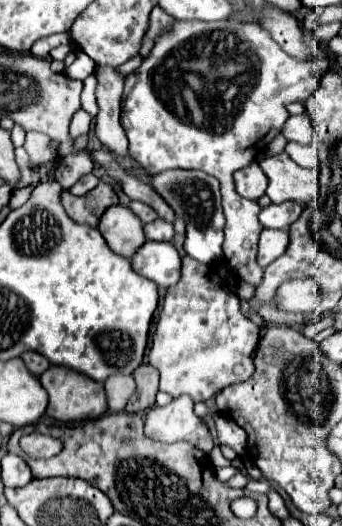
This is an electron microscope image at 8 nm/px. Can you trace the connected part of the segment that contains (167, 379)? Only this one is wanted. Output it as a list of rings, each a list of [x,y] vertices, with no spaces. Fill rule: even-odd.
[[[190,255],[182,257],[182,277],[176,285],[168,287],[164,297],[164,307],[160,311],[160,319],[156,323],[156,333],[152,341],[152,349],[148,355],[150,365],[160,371],[160,391],[172,395],[174,399],[180,395],[190,395],[194,403],[208,401],[218,395],[224,387],[242,383],[250,379],[254,373],[252,353],[260,341],[260,327],[254,325],[240,311],[240,299],[228,289],[224,279],[208,265],[192,259]]]

